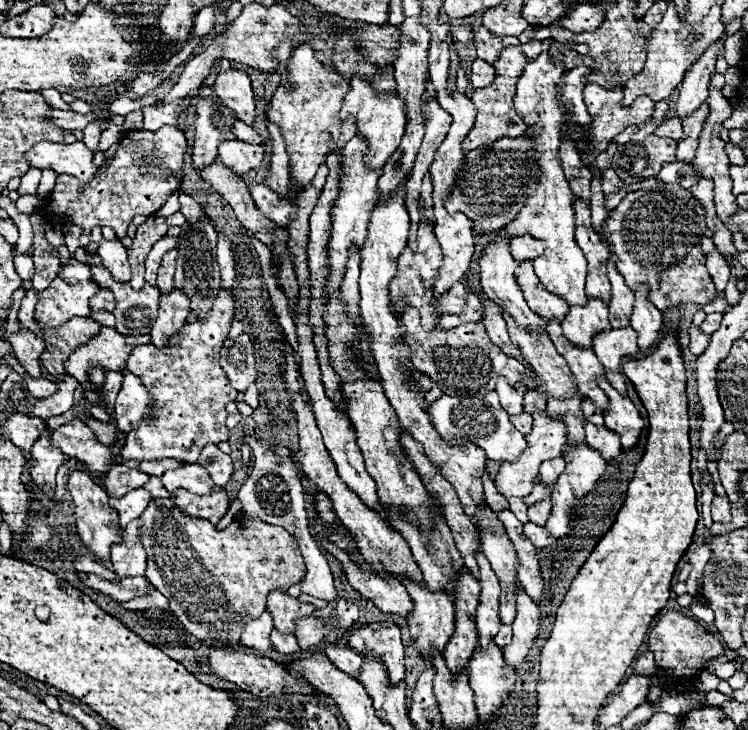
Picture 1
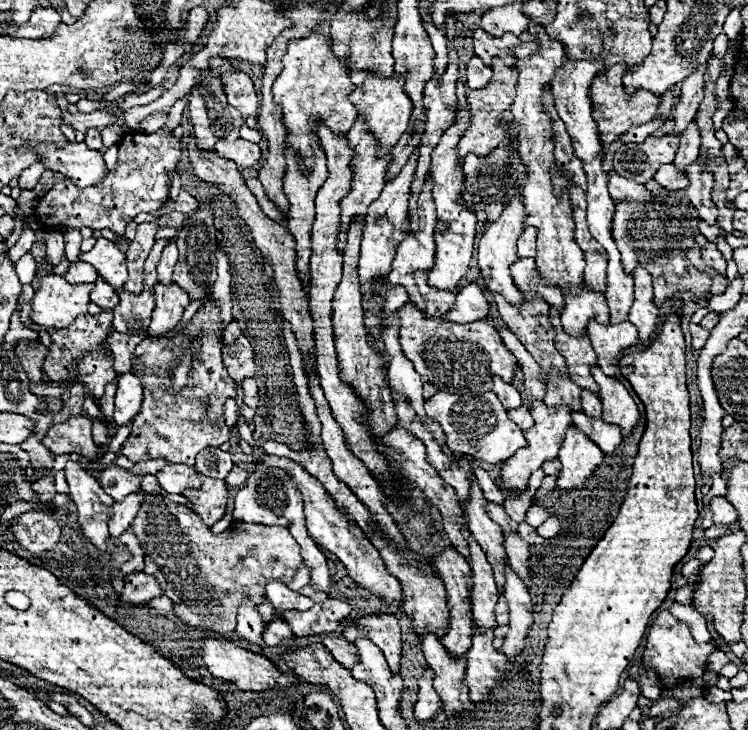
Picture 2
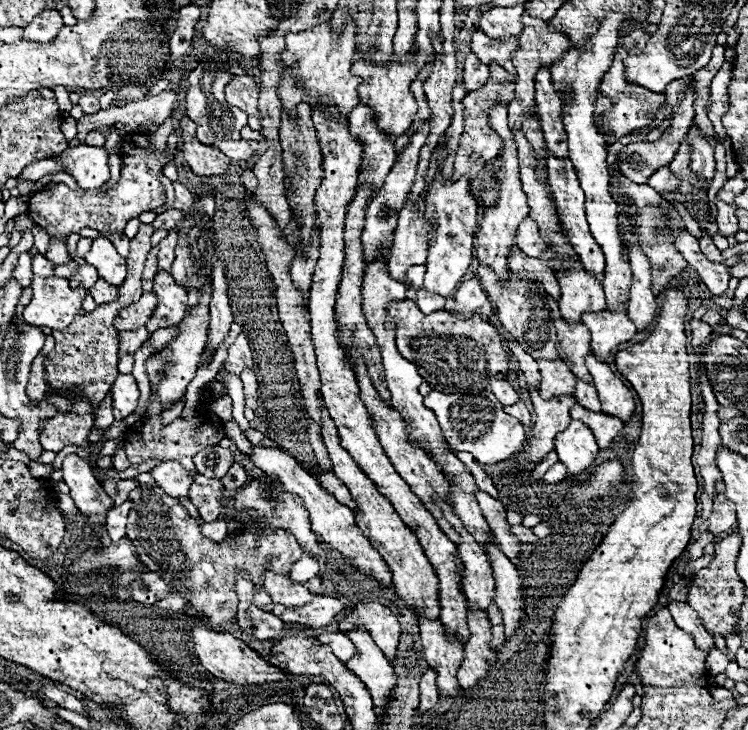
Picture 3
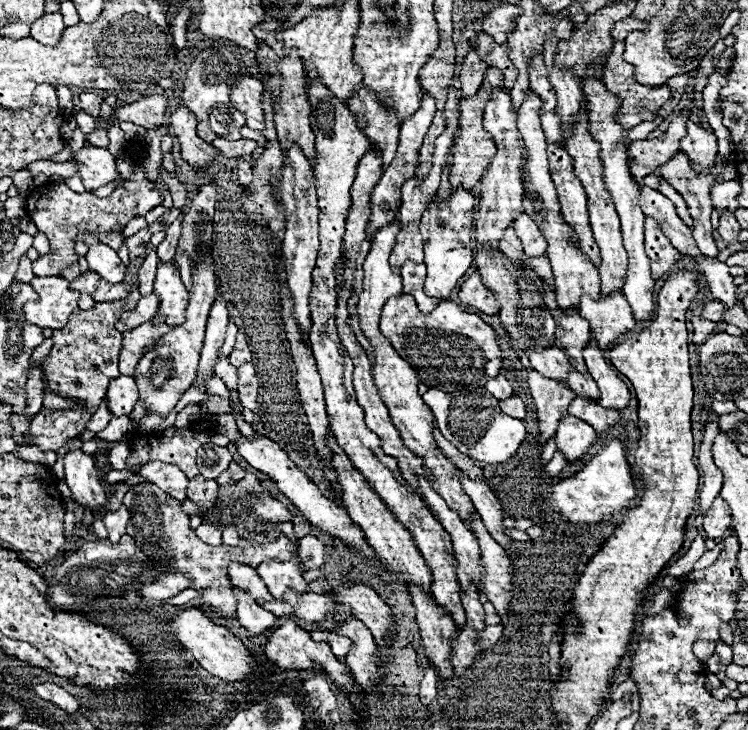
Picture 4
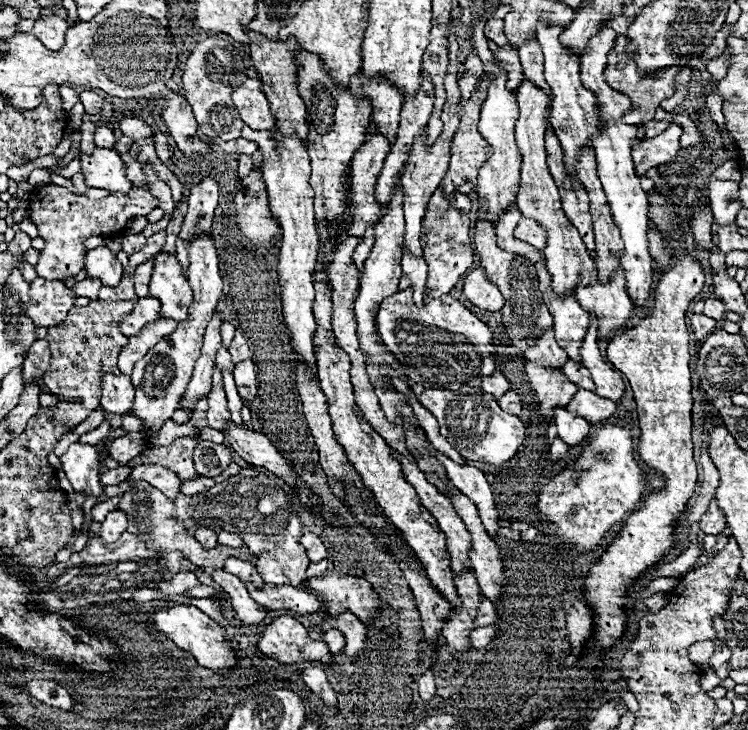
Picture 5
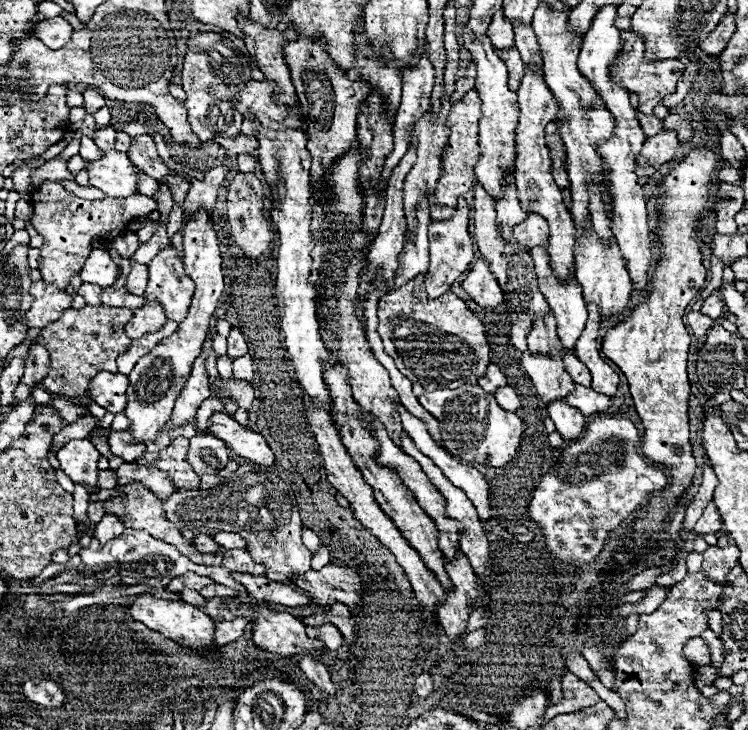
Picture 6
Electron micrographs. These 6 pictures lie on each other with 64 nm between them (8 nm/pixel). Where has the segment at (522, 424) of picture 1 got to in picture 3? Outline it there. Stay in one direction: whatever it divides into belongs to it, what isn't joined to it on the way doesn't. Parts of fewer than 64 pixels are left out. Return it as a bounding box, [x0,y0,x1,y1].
[504,402,530,426]

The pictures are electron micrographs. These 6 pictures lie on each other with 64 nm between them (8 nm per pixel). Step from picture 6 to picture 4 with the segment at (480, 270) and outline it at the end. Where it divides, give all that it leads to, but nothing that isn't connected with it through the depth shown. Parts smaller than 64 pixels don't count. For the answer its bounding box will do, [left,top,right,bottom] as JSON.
[458,272,498,314]

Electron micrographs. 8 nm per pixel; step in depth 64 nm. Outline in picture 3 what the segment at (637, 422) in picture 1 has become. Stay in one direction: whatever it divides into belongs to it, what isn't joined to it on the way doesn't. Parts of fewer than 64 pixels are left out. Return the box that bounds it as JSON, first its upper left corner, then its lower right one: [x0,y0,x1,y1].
[586,356,636,424]

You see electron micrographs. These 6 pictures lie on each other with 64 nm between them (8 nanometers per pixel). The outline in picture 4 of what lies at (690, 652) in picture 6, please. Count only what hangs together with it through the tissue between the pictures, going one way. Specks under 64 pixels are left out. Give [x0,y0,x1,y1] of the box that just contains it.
[694,640,714,662]

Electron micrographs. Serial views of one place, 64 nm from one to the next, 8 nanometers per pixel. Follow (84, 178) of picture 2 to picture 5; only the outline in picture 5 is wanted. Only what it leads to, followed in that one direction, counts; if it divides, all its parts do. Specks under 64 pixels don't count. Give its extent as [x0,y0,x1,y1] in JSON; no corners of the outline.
[80,148,132,192]

